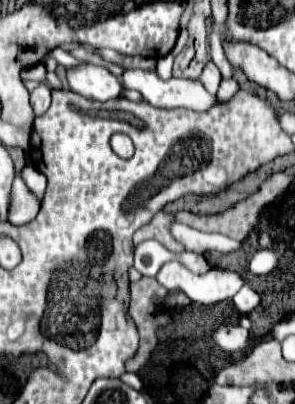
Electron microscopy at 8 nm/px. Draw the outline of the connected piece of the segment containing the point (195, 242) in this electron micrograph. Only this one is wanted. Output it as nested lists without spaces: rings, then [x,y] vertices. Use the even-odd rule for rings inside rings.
[[[178,222],[170,224],[170,232],[186,250],[198,252],[198,254],[204,254],[204,252],[210,252],[210,250],[234,252],[234,250],[240,248],[240,242],[236,242],[236,240],[228,238],[228,236],[206,234],[206,232],[194,230],[194,228],[190,228],[186,224],[178,224]]]

